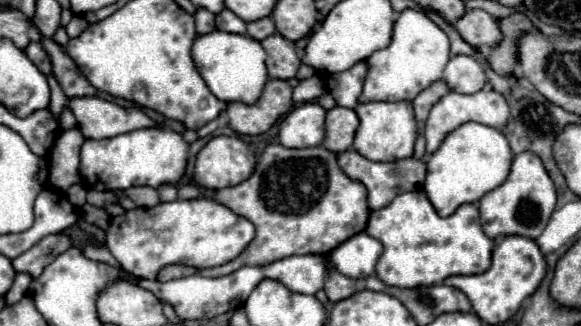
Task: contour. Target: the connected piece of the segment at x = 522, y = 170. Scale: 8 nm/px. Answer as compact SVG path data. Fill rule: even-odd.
M522 152L514 156L510 174L504 184L494 188L492 192L484 194L478 202L480 208L480 220L482 220L482 230L488 238L498 238L498 236L508 236L508 234L520 234L526 238L536 240L542 230L546 228L550 214L556 208L556 188L554 182L550 180L542 160L532 154L532 152Z

